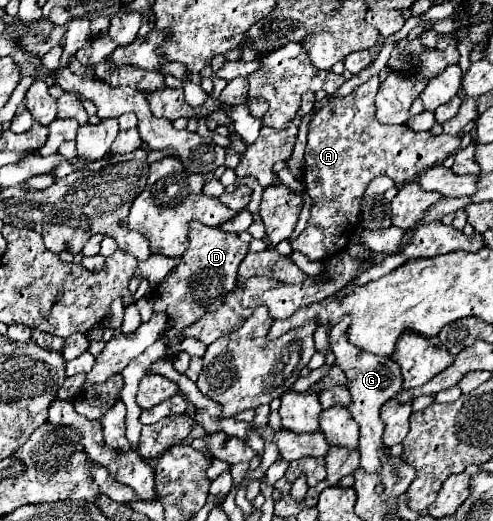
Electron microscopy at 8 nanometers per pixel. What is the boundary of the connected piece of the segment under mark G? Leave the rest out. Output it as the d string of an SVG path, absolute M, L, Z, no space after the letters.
M344 316L338 326L330 330L330 350L336 356L336 364L344 370L348 378L348 390L352 394L352 404L350 404L350 414L360 426L360 468L366 472L376 472L380 470L380 448L388 452L382 444L382 432L384 432L384 422L378 416L380 406L394 398L398 390L402 390L402 374L398 364L390 356L376 356L368 352L360 352L350 340L348 340L348 328L350 328L350 316Z

